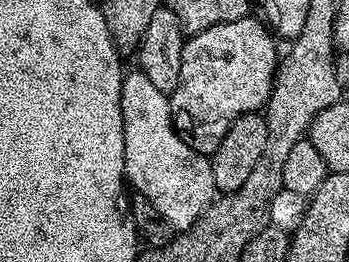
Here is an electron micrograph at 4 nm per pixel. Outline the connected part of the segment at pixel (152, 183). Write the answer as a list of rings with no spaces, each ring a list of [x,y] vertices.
[[[141,69],[133,70],[123,74],[120,89],[125,180],[137,194],[152,201],[156,213],[160,213],[162,220],[175,232],[189,231],[216,198],[212,165],[207,156],[189,147],[178,136],[170,112],[169,94],[156,89]]]

